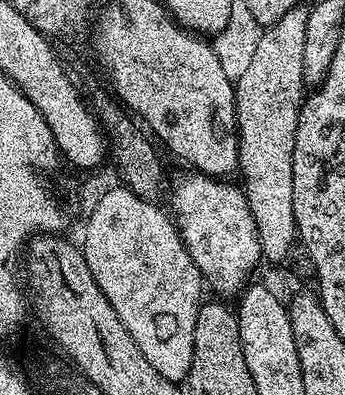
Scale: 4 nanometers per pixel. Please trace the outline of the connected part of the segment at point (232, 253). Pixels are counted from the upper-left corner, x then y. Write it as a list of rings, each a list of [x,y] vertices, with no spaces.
[[[187,173],[171,184],[171,214],[180,228],[180,240],[190,253],[194,265],[208,282],[226,292],[237,294],[253,278],[252,270],[262,263],[260,238],[243,190],[232,181],[214,175]]]

